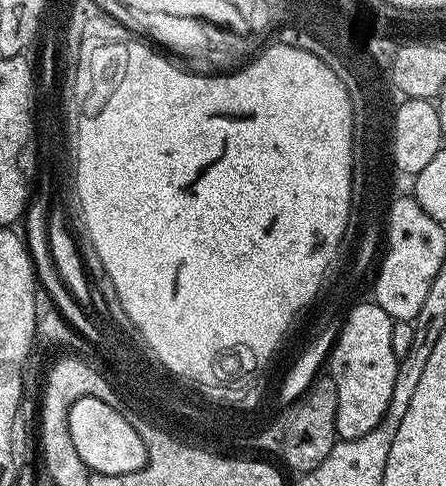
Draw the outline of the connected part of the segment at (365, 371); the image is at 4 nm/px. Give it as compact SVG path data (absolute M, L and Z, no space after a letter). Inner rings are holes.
M373 304L373 345L363 345L363 363L347 363L343 379L343 403L339 403L335 425L340 440L350 441L367 435L375 426L385 420L385 415L393 404L395 379L399 359L395 347L391 345L394 320L389 313Z

